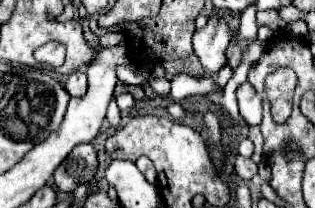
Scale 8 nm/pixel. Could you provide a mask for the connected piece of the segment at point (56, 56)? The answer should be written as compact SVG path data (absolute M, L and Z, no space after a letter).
M48 42L34 52L34 58L52 68L58 68L64 62L64 46L60 42Z

